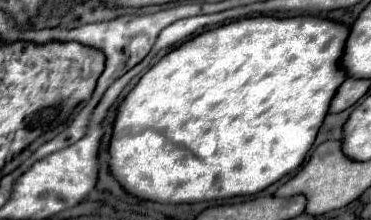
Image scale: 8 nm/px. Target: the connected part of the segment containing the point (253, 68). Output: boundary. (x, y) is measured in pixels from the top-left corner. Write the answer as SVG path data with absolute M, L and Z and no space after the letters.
M250 16L190 38L182 46L168 52L158 64L154 64L120 104L114 122L114 134L110 140L110 172L130 194L162 204L182 204L182 202L194 204L204 200L222 200L222 198L262 192L270 184L278 182L282 176L294 172L304 162L308 150L312 148L314 138L322 126L324 116L328 114L336 90L340 88L342 80L348 78L348 72L342 68L342 52L346 48L348 36L350 36L348 24L320 16L288 16L288 18Z

